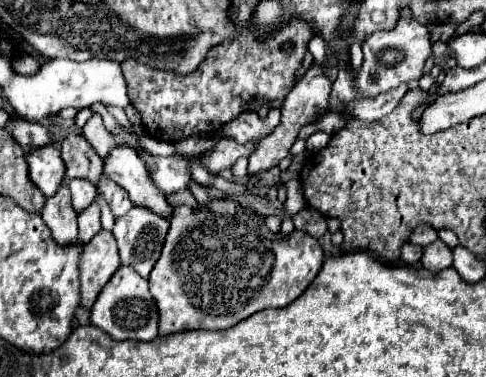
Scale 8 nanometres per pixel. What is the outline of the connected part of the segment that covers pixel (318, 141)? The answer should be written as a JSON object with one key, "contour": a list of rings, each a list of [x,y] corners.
{"contour":[[[315,131],[315,133],[307,139],[307,151],[309,151],[309,153],[315,153],[315,151],[327,147],[329,139],[331,139],[331,135],[327,135],[325,131]]]}

